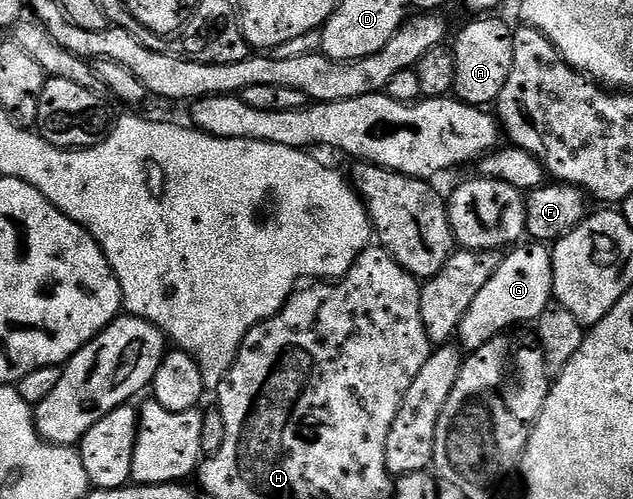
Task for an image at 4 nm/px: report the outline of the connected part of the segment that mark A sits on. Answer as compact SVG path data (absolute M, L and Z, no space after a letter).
M478 17L470 23L458 35L458 40L452 43L454 60L456 61L456 81L454 82L453 94L461 99L463 103L489 108L497 104L500 97L500 89L504 89L504 81L508 81L508 73L512 73L512 45L514 44L514 32L511 24L506 24L498 17Z

